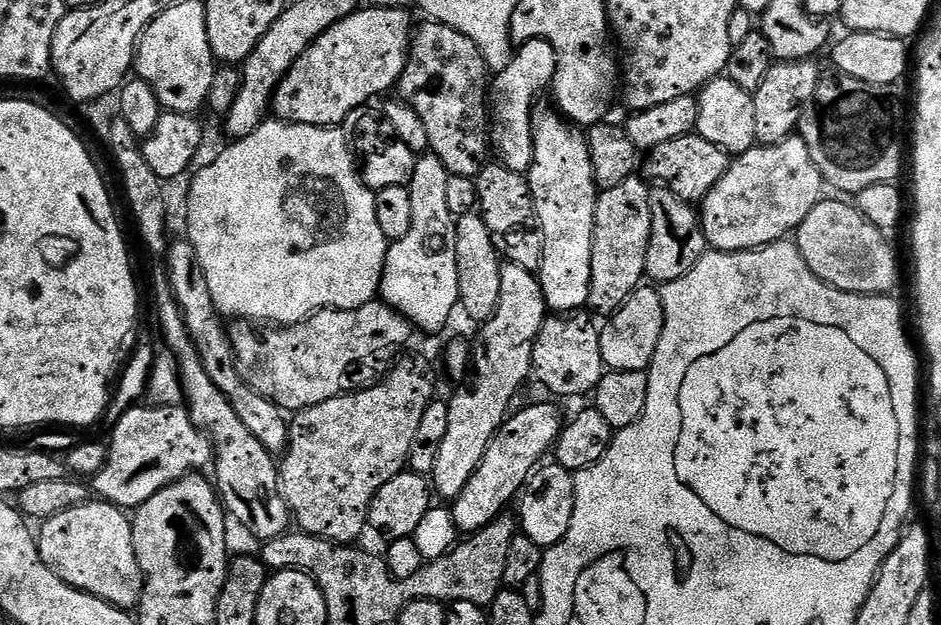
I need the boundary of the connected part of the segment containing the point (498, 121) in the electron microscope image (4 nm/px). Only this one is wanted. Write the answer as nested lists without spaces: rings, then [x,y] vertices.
[[[534,38],[530,42],[519,45],[515,49],[512,61],[506,70],[495,73],[490,80],[490,148],[498,155],[499,163],[505,164],[510,170],[521,174],[527,173],[532,165],[532,113],[537,107],[536,95],[556,80],[558,70],[558,54],[554,54],[554,46],[542,38]]]

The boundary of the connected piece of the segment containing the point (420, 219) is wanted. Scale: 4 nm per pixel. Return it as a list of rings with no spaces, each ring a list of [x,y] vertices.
[[[425,154],[417,159],[412,181],[406,186],[411,205],[410,228],[401,240],[391,241],[380,279],[379,299],[396,309],[413,329],[424,332],[442,331],[460,302],[454,250],[457,217],[450,214],[446,202],[448,177],[438,157]]]

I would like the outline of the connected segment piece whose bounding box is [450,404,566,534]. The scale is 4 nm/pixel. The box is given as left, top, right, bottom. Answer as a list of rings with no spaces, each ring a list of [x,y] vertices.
[[[532,404],[521,412],[513,411],[504,425],[496,431],[496,437],[490,442],[486,454],[475,474],[466,484],[466,490],[451,505],[450,511],[457,529],[464,534],[475,534],[486,526],[490,526],[499,516],[505,515],[508,503],[515,501],[523,493],[525,484],[532,478],[533,472],[541,467],[544,455],[549,455],[550,450],[555,449],[556,439],[560,437],[560,431],[566,423],[565,417],[560,417],[560,412],[552,404]]]

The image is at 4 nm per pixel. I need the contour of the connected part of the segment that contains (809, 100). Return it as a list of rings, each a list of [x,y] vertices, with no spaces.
[[[812,60],[773,63],[762,86],[758,86],[758,90],[752,97],[757,145],[780,144],[799,129],[805,112],[816,101],[821,75],[822,69]]]

